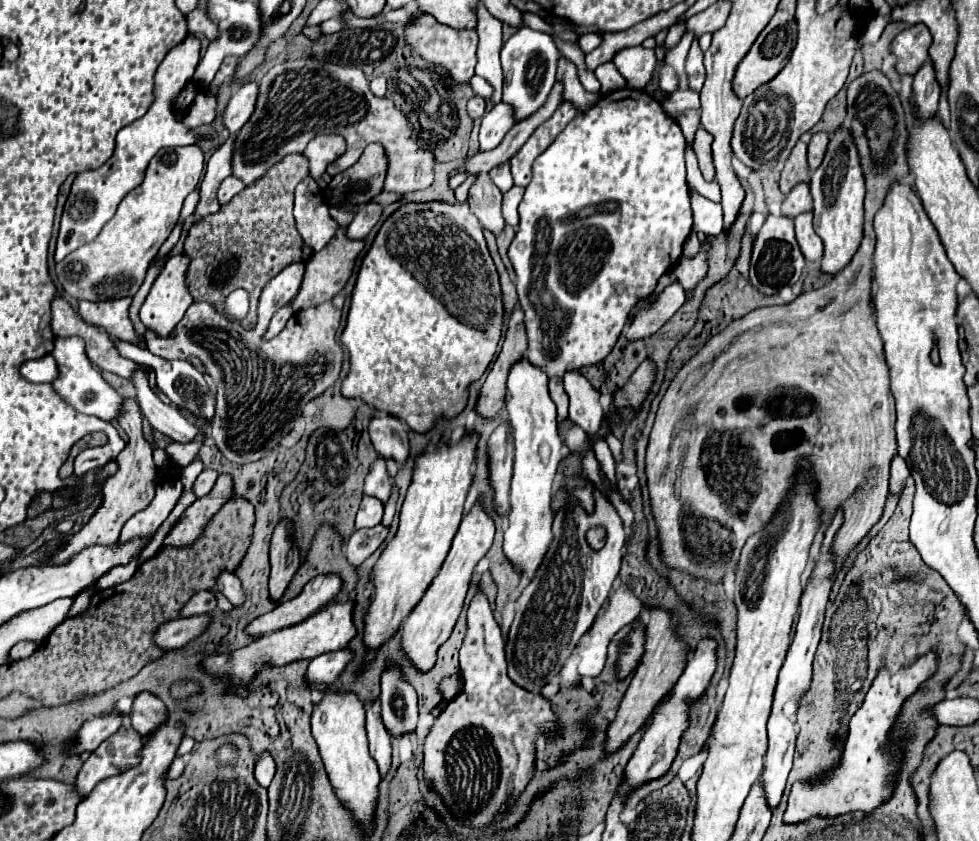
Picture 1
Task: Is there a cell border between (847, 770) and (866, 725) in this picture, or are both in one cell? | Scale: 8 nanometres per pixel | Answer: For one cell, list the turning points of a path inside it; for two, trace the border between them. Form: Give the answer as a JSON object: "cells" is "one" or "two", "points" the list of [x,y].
{"cells":"one","points":[[870,734]]}

